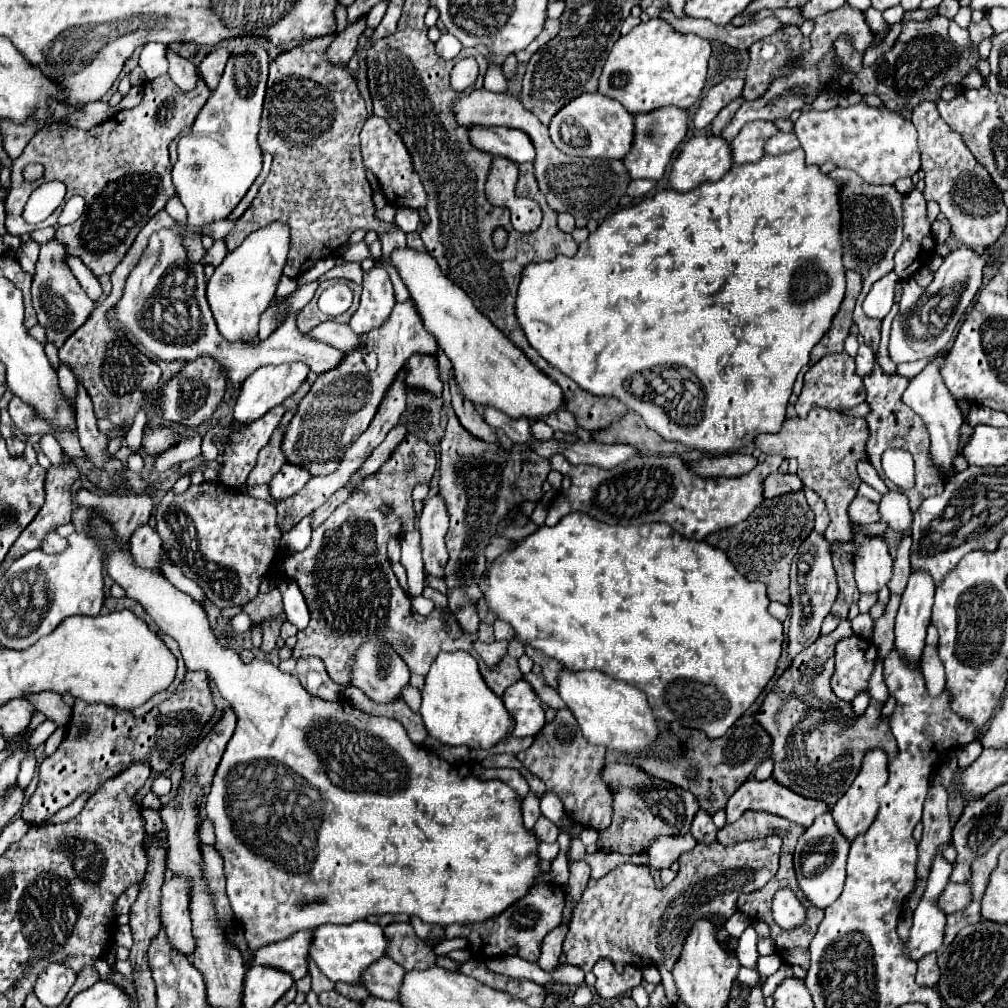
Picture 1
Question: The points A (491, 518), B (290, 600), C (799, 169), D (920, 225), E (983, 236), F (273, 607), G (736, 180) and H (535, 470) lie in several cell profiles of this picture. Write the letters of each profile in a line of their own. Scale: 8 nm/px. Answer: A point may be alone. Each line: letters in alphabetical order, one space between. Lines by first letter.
A H
B
C G
D
E
F

